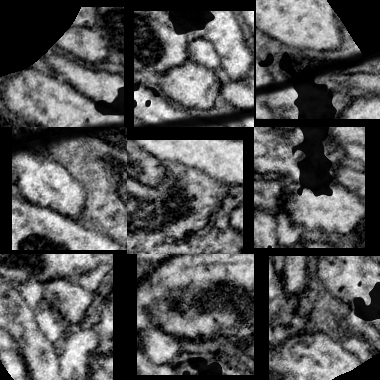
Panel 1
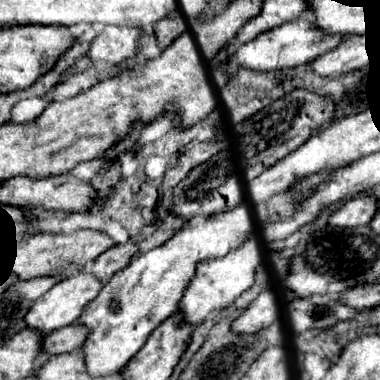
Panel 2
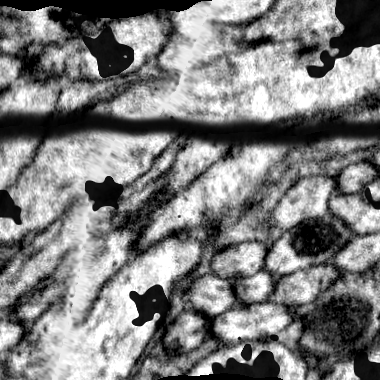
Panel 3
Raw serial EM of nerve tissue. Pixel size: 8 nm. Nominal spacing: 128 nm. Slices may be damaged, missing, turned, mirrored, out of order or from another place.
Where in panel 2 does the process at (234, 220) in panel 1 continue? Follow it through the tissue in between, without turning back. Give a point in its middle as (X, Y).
(119, 257)

